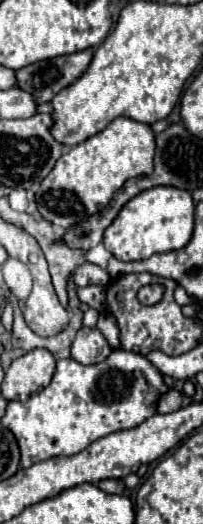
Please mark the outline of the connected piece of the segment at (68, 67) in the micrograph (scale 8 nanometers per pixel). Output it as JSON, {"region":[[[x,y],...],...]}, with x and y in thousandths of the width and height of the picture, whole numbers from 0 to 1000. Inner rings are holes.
{"region":[[[458,92],[281,107],[251,115],[202,115],[153,126],[84,134],[94,168],[172,179],[182,195],[251,195],[310,168],[379,156],[458,115]]]}

